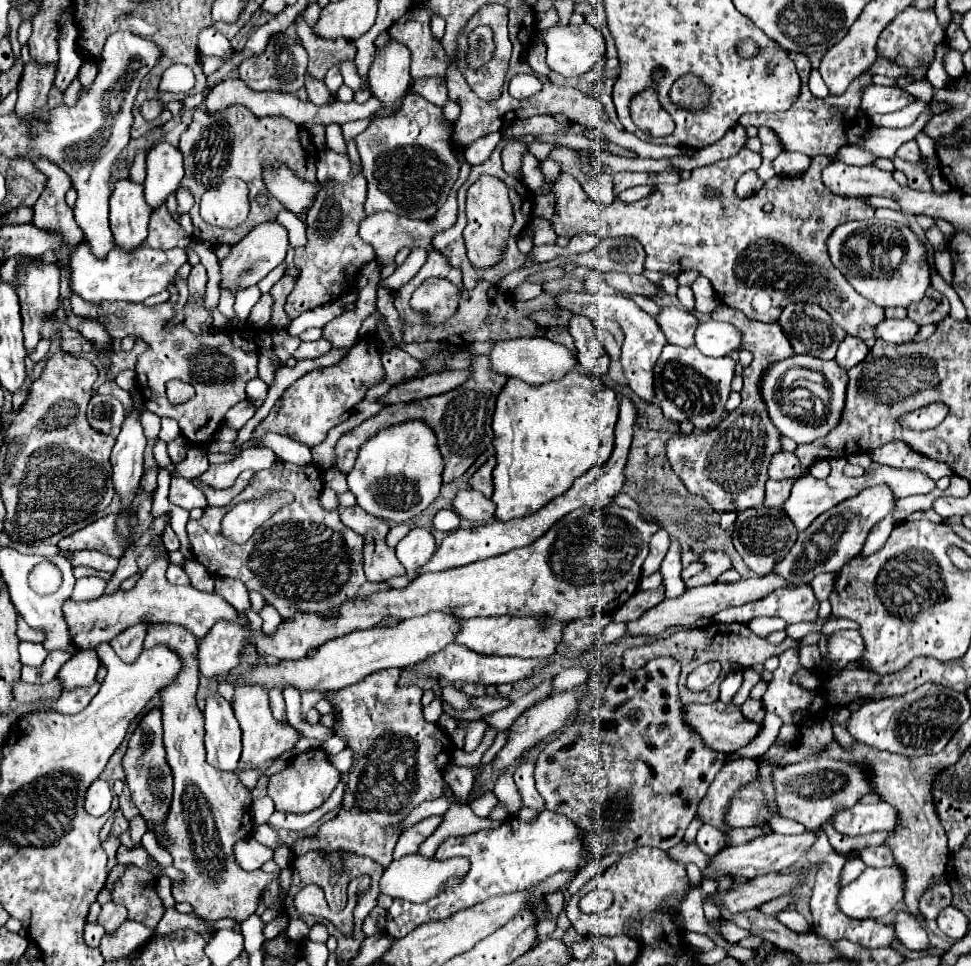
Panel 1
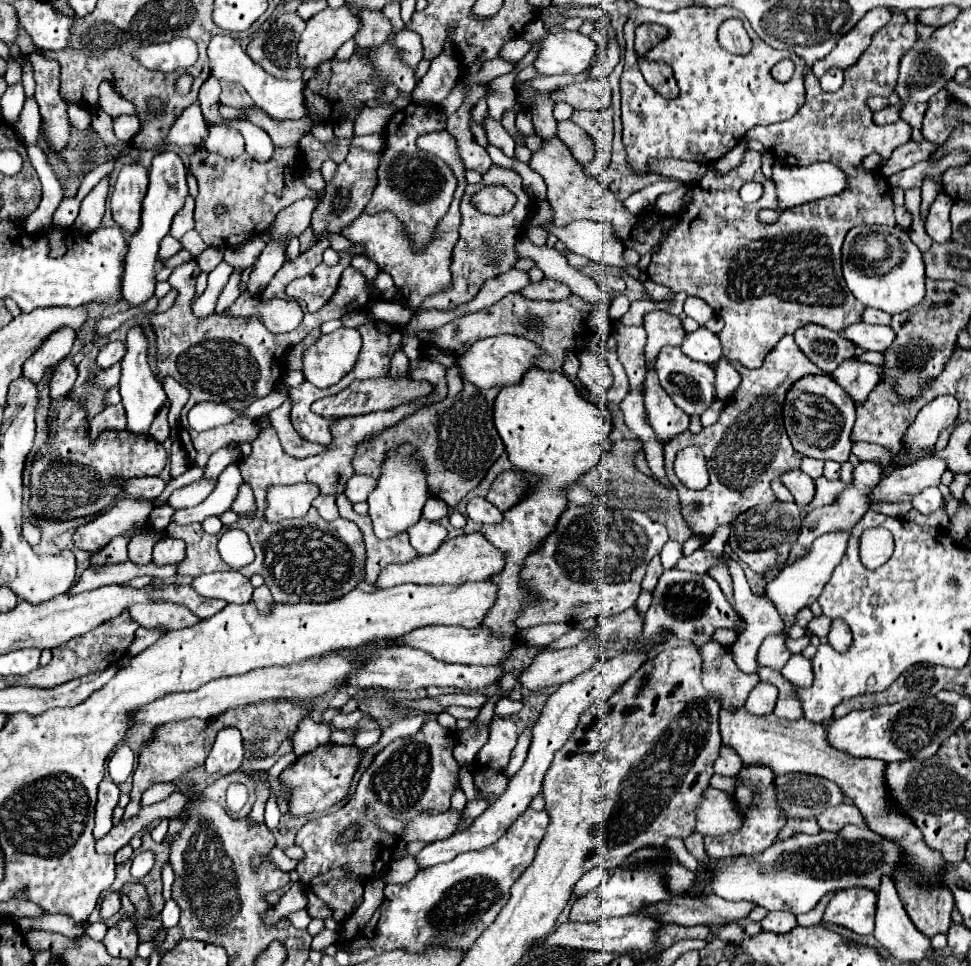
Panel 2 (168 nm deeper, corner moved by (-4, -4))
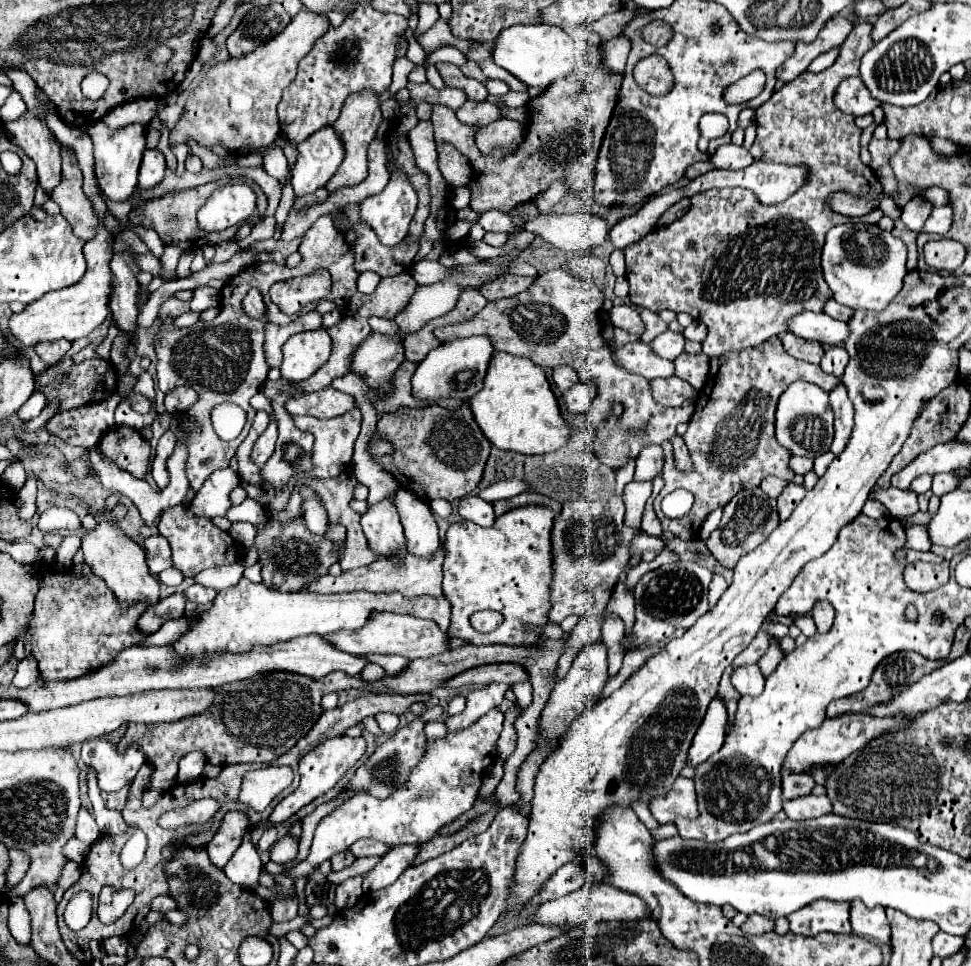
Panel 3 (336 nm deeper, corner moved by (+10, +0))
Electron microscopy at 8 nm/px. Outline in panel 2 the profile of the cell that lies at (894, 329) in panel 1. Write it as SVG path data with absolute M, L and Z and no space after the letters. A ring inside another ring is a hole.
M866 322L852 324L852 328L844 330L842 334L864 350L886 350L896 338L896 332L890 326L878 326Z

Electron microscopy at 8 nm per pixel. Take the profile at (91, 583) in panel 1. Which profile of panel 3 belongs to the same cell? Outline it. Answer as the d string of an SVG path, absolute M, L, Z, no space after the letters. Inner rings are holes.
M168 568L168 570L164 570L164 572L158 574L158 580L164 582L166 586L178 586L184 580L184 576L176 568Z

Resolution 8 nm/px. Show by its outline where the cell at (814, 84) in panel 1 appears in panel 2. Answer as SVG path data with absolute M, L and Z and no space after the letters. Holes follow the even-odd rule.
M828 70L820 78L820 86L824 88L824 92L836 92L836 90L840 90L842 82L844 82L844 76L842 76L840 70Z

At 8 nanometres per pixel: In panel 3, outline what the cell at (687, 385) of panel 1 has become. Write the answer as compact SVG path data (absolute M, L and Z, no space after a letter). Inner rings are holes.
M628 342L620 348L614 348L614 364L644 378L668 378L674 374L674 364L654 356L650 346L644 342Z

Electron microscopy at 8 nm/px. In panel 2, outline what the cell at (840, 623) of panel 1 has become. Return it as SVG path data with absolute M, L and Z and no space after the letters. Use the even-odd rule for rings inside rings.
M818 616L818 618L814 618L814 620L808 624L808 632L814 632L816 636L824 638L824 636L828 634L828 630L830 630L830 624L832 624L832 618L828 618L828 616Z

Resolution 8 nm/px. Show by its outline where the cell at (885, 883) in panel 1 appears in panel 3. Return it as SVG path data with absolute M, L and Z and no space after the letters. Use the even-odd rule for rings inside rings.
M816 900L798 912L788 916L790 932L802 936L816 936L820 932L840 932L850 934L850 904L848 902L832 902L832 900Z

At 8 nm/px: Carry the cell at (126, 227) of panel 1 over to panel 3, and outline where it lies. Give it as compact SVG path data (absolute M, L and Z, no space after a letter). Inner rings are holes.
M102 120L88 128L88 134L94 142L94 170L98 178L98 186L110 200L126 200L138 184L138 168L142 162L142 152L146 148L146 126L144 124L128 124L124 128L108 128Z

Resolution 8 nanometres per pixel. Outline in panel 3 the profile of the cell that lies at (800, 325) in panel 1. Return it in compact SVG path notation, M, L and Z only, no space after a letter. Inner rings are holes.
M784 336L782 344L790 356L794 356L798 360L812 362L812 364L820 364L820 358L824 354L820 344L814 344L810 340L794 340L794 336Z

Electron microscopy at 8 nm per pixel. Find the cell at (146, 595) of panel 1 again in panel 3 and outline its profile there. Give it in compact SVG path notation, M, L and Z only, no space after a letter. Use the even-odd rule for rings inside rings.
M192 584L188 590L186 590L186 598L192 600L194 604L210 604L214 598L216 598L216 590L212 588L204 588L202 584Z

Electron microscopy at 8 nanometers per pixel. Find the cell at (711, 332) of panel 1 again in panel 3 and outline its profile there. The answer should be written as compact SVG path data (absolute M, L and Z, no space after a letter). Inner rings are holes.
M666 330L664 334L658 334L652 342L650 348L656 356L666 358L666 360L676 360L678 354L684 350L684 336L672 330Z

